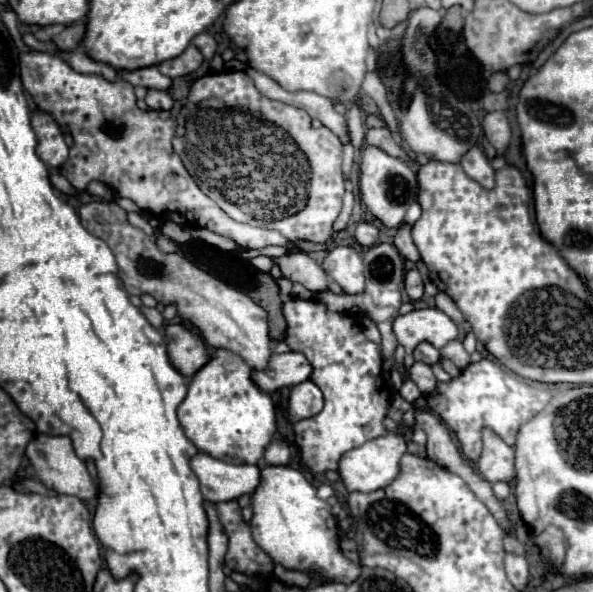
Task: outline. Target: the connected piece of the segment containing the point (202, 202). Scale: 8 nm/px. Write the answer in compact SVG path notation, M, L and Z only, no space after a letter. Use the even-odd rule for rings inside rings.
M22 52L20 80L38 108L50 112L60 128L74 138L70 156L60 166L60 172L76 190L86 190L88 182L100 180L118 196L130 198L140 210L150 210L154 214L190 214L192 224L230 238L242 248L260 250L276 244L290 246L276 230L256 228L228 218L220 206L196 186L182 160L172 150L176 120L162 120L154 110L140 110L136 106L134 88L126 80L118 78L116 82L108 82L102 76L74 72L52 52Z

